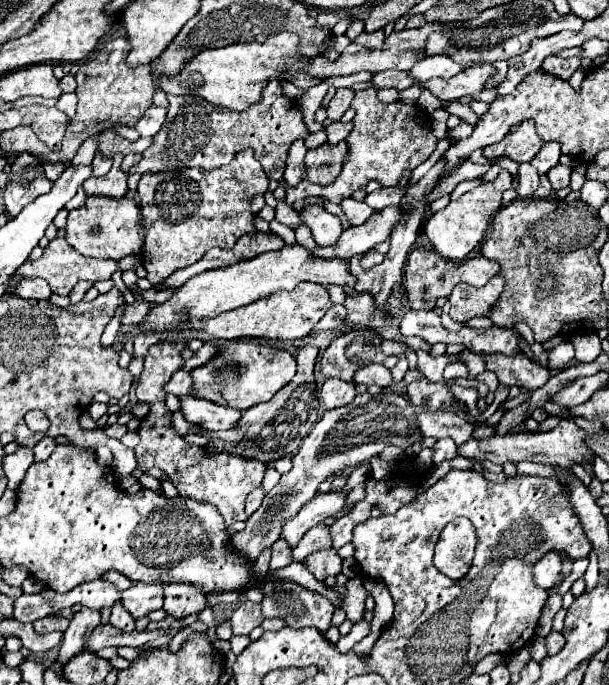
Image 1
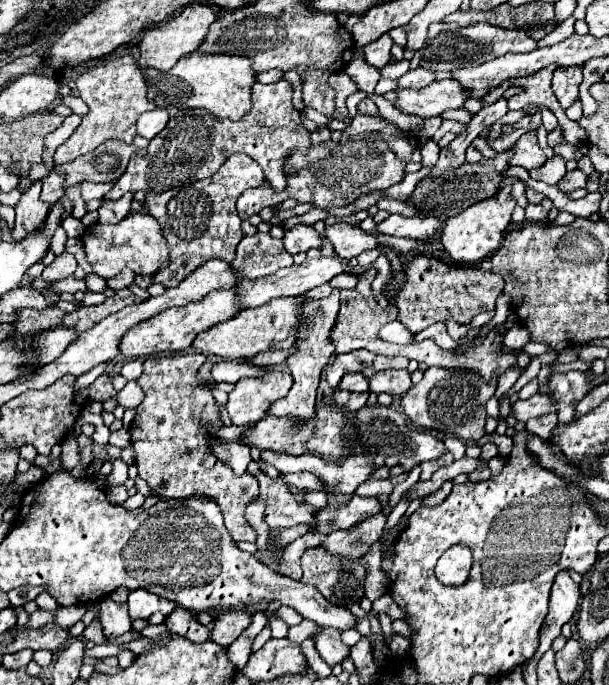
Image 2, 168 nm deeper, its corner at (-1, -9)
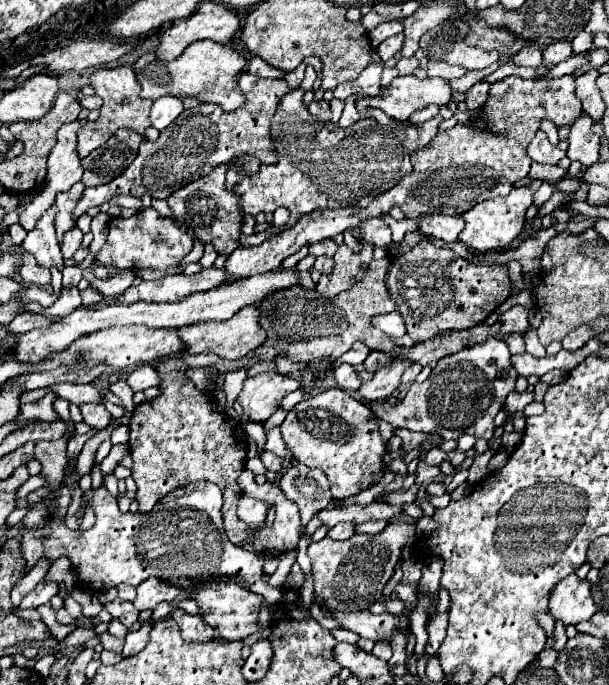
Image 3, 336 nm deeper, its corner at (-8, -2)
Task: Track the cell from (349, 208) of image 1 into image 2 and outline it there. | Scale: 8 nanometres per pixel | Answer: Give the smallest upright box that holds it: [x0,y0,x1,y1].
[378,214,444,240]

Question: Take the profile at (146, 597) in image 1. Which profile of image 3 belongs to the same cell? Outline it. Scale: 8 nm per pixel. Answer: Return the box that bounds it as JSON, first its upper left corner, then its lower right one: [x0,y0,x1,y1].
[133,577,181,611]

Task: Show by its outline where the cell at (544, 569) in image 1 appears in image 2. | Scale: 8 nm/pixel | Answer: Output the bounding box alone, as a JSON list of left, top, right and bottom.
[534,570,580,658]

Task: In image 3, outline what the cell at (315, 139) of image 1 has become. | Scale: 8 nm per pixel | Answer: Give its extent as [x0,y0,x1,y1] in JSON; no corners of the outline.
[307,101,331,121]

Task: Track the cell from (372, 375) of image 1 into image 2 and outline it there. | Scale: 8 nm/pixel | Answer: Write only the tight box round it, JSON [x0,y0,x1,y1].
[338,374,368,392]

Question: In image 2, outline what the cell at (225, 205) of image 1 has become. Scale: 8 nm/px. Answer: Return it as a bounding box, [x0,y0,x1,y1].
[146,154,264,288]

